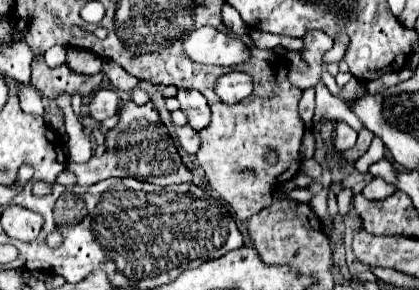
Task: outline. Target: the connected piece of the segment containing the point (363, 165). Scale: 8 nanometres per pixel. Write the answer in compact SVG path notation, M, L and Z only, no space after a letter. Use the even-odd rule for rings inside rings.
M374 137L370 149L358 159L358 163L354 163L354 167L356 167L362 175L368 175L368 167L370 167L372 163L376 163L378 159L382 159L384 155L386 155L386 145L382 145L382 139L380 139L380 137Z

